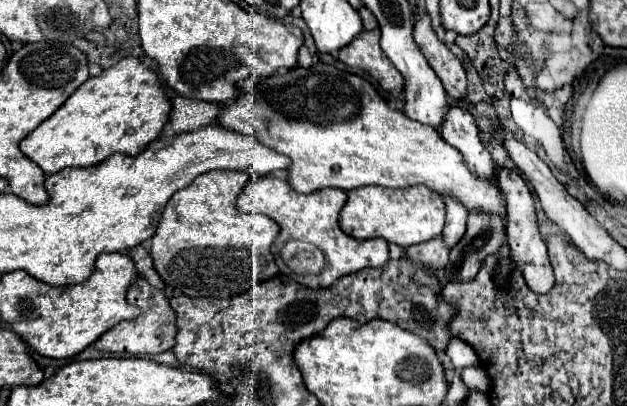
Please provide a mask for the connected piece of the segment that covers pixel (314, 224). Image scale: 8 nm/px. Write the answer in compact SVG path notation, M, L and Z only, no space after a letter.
M259 178L251 180L243 192L237 198L237 206L241 212L257 212L273 218L281 226L279 244L275 244L275 250L279 250L287 240L305 240L315 244L325 254L325 268L323 268L323 288L337 282L341 276L363 270L363 268L379 268L389 260L387 242L383 238L371 238L371 240L357 240L347 236L339 228L339 212L343 208L343 200L347 200L347 192L339 188L323 188L319 192L311 194L299 194L295 192L285 180L279 178Z

